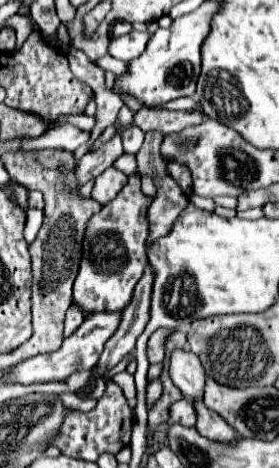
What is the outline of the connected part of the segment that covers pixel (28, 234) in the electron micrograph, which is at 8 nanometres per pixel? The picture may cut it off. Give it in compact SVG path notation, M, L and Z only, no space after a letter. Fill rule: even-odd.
M27 209L27 225L25 225L23 235L25 235L25 239L27 239L29 245L33 243L33 239L35 239L37 233L39 233L41 219L43 219L43 213L41 213L41 211L37 211L37 209Z

